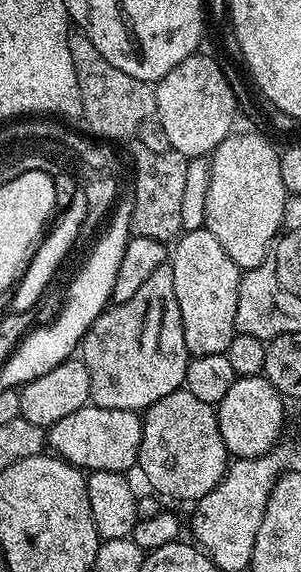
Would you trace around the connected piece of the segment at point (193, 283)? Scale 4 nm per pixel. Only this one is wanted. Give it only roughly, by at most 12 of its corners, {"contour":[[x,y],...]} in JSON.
{"contour":[[205,229],[168,266],[191,356],[225,355],[243,272]]}

